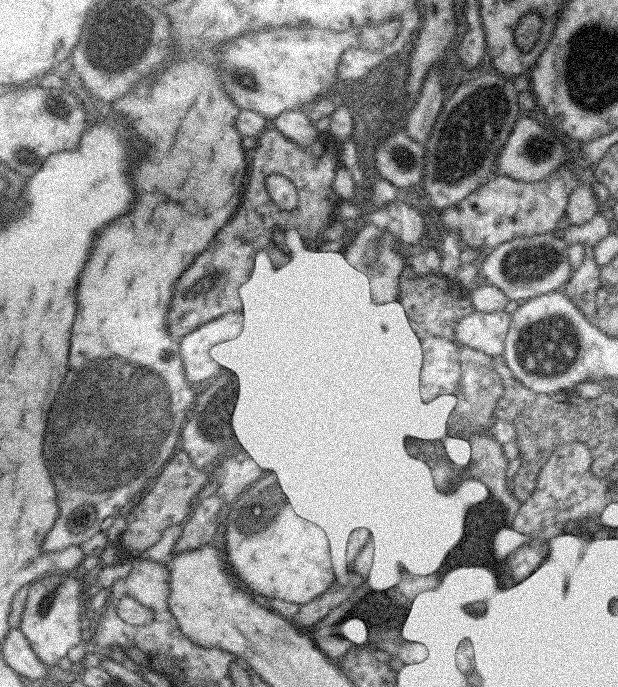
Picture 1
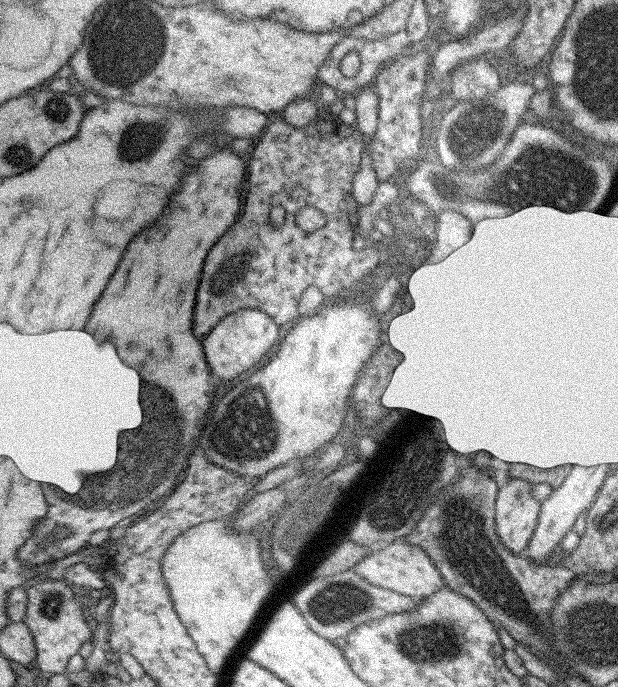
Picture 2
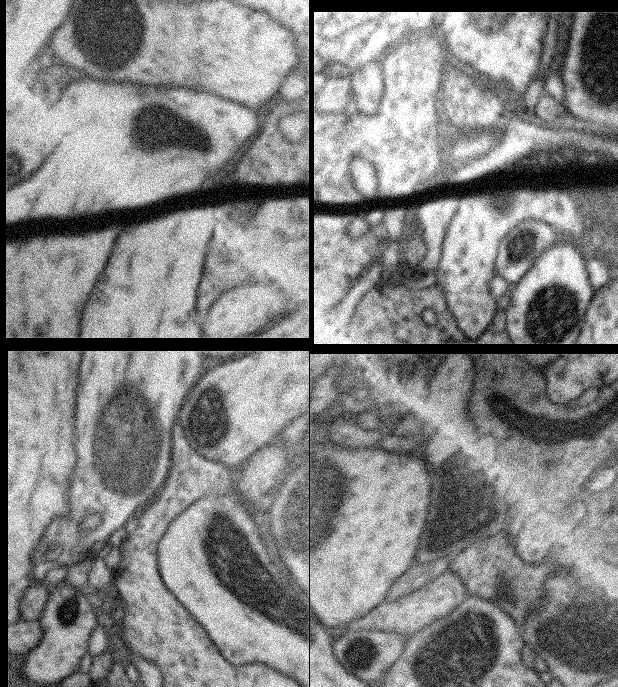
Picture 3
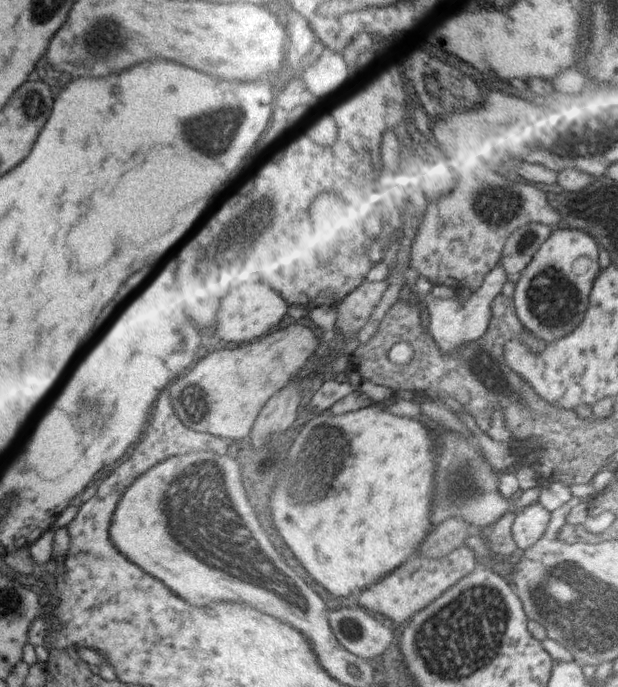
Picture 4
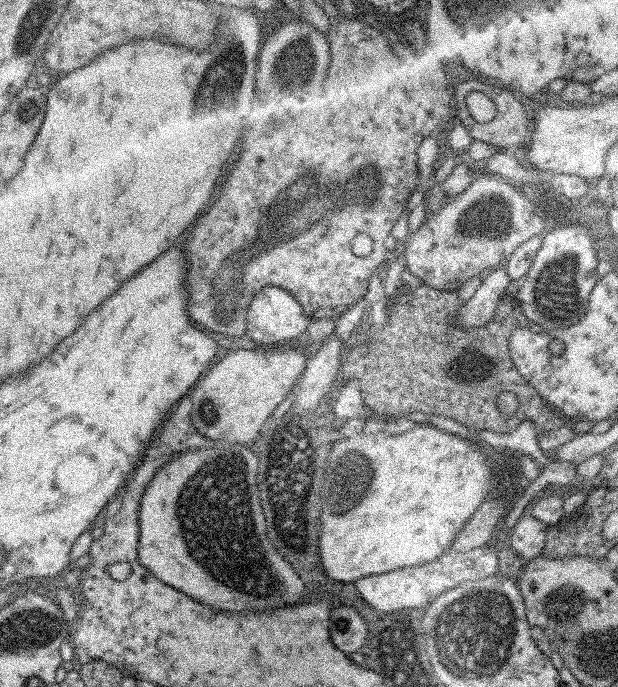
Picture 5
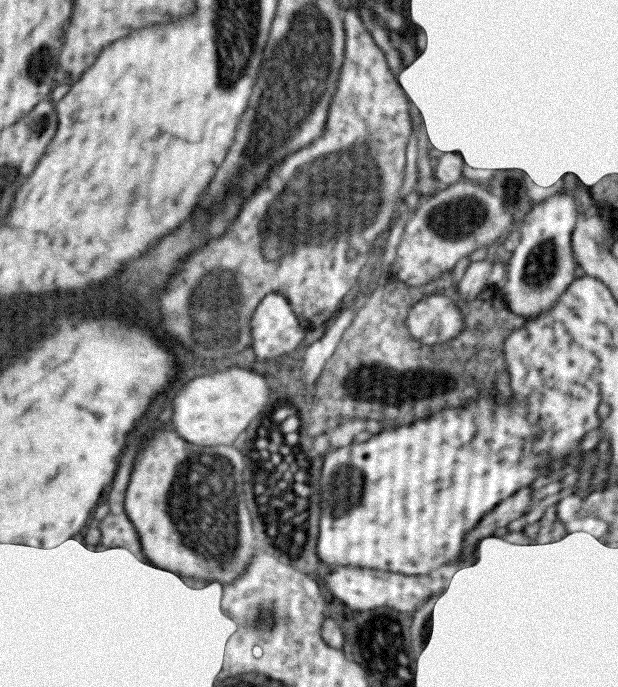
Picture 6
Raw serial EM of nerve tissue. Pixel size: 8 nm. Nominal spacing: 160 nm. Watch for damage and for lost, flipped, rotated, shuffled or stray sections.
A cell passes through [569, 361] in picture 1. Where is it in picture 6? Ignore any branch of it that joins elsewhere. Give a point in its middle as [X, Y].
[543, 264]

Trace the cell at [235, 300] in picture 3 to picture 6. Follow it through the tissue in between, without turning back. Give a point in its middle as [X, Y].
[273, 331]

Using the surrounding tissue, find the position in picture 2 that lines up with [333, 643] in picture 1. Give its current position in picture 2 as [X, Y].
[315, 625]

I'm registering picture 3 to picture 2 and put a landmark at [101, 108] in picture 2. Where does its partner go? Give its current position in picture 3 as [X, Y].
[90, 96]

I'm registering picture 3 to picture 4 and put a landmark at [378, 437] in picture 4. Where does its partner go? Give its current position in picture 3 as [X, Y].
[397, 474]

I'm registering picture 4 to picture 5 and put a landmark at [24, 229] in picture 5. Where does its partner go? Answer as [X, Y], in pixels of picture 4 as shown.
[11, 240]

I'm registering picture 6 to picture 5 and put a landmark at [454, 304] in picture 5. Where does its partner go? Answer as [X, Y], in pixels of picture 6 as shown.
[439, 309]

